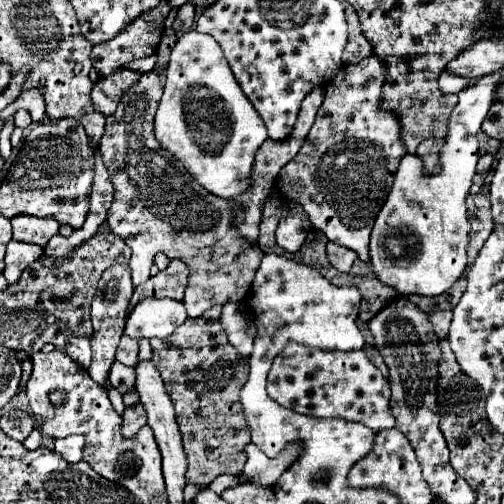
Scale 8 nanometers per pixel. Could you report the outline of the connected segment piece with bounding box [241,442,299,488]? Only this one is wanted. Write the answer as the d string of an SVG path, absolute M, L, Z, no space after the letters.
M249 442L245 446L247 462L245 462L245 468L243 468L241 476L251 484L271 488L279 480L283 470L297 458L297 454L299 454L297 448L289 448L287 452L279 454L277 458L267 458L261 452L261 448L257 448L257 444Z

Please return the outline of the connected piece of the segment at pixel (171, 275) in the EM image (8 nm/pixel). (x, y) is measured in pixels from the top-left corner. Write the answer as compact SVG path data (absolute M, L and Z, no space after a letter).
M171 260L165 270L161 270L157 276L149 278L145 284L135 288L135 292L131 296L131 302L127 306L127 314L133 310L133 304L137 304L139 300L149 298L149 296L183 300L183 290L187 286L187 276L189 276L189 268L185 266L185 262Z

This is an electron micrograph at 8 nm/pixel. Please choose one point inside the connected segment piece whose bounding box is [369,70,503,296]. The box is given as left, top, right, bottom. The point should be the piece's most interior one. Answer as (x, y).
(419, 242)

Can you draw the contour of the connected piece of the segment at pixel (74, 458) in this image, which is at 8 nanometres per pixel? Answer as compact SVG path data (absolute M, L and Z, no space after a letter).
M67 436L61 440L55 440L55 452L61 454L67 462L79 462L81 454L83 454L83 436Z

